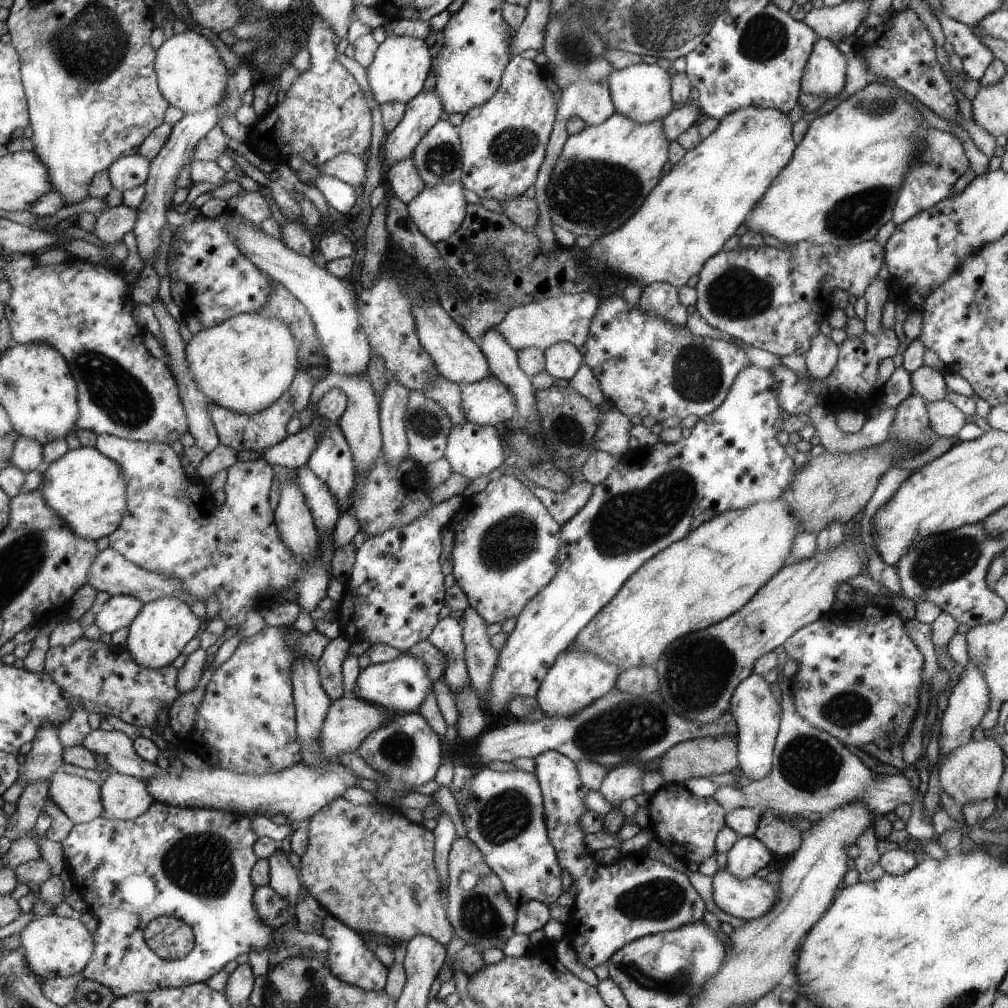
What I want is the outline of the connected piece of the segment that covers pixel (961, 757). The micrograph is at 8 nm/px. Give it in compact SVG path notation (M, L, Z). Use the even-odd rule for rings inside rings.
M985 737L981 741L972 738L965 741L960 747L953 749L938 764L938 784L943 793L947 793L960 808L967 803L994 798L997 790L997 780L1003 770L1003 750L993 740L993 737Z

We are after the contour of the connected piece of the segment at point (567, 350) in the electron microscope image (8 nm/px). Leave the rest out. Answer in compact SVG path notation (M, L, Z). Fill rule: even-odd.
M567 341L553 343L544 351L544 371L553 378L570 380L583 363L583 355Z

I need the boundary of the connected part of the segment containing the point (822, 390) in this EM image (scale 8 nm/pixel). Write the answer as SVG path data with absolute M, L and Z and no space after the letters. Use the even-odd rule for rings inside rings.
M879 329L875 334L863 332L859 338L845 338L838 347L838 357L828 377L817 380L807 375L803 382L797 378L793 371L787 367L770 370L776 378L778 386L780 407L790 415L806 414L811 408L821 405L827 412L835 414L842 408L854 408L864 412L865 415L871 408L877 407L881 400L881 388L876 381L877 366L883 358L893 356L899 345L893 329Z

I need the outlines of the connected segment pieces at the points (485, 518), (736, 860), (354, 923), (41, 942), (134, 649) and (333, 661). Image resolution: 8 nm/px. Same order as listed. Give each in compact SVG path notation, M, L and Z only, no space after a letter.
M502 474L500 477L490 481L480 493L466 497L463 501L463 506L459 509L459 512L453 516L447 526L449 526L455 534L451 558L453 560L453 574L456 576L457 585L467 596L469 606L477 610L488 624L493 624L493 622L504 623L511 617L518 618L525 603L553 578L553 575L556 574L557 567L559 567L558 555L560 550L561 525L558 525L557 521L547 513L547 510L543 508L543 504L539 501L539 498L533 495L533 493L521 483L521 480L517 480L517 478L514 478L512 475Z
M753 835L739 837L726 854L727 872L740 879L747 879L759 868L765 868L772 856L768 848Z
M343 797L335 799L333 802L324 806L320 812L313 814L308 820L310 843L307 852L300 857L299 871L302 878L302 886L317 900L319 906L329 914L333 914L343 924L349 925L358 933L367 935L383 935L395 941L397 945L407 945L408 942L417 935L429 935L436 941L442 942L445 946L453 940L456 932L454 931L452 921L448 915L448 908L445 906L442 896L442 882L440 881L440 872L436 863L436 833L427 830L421 823L415 823L406 818L397 806L376 802L367 805L357 805Z
M53 912L39 919L33 918L21 930L21 936L22 950L30 968L47 979L72 977L83 972L93 958L96 945L94 934L89 932L85 922L81 922L77 915L66 918Z
M165 597L148 602L129 627L129 652L135 660L150 669L168 667L183 652L183 648L201 634L206 621L193 612L192 606L177 597Z
M340 633L329 643L318 662L323 686L334 701L346 694L343 660L347 658L351 645L350 638Z

